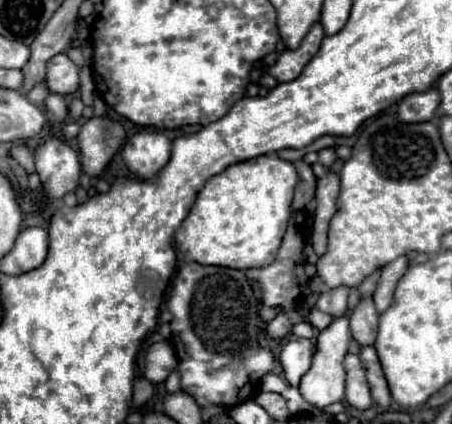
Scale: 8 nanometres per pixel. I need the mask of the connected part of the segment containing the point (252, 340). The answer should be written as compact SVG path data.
M185 262L173 280L167 308L173 314L171 342L177 356L181 356L181 388L189 392L199 406L207 402L235 406L253 398L259 390L259 378L271 372L275 358L271 350L263 350L257 344L261 326L257 316L259 300L245 272Z

